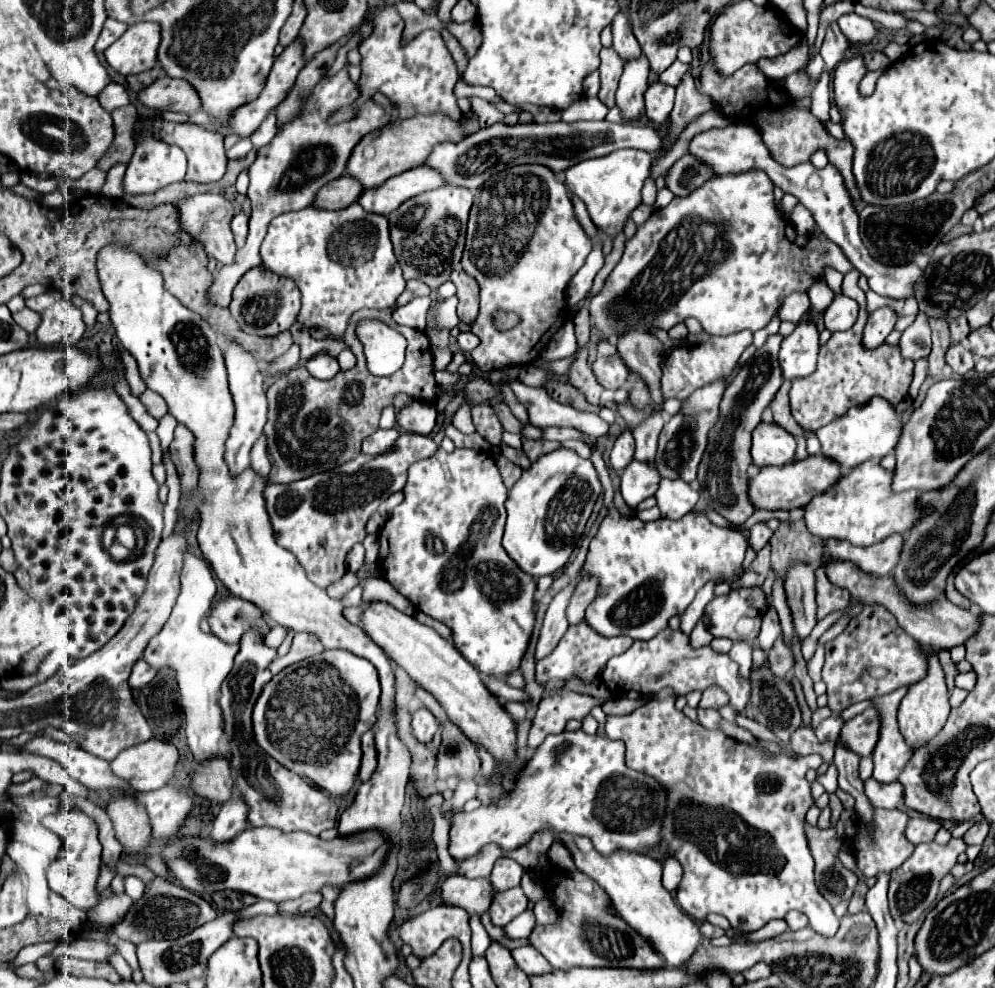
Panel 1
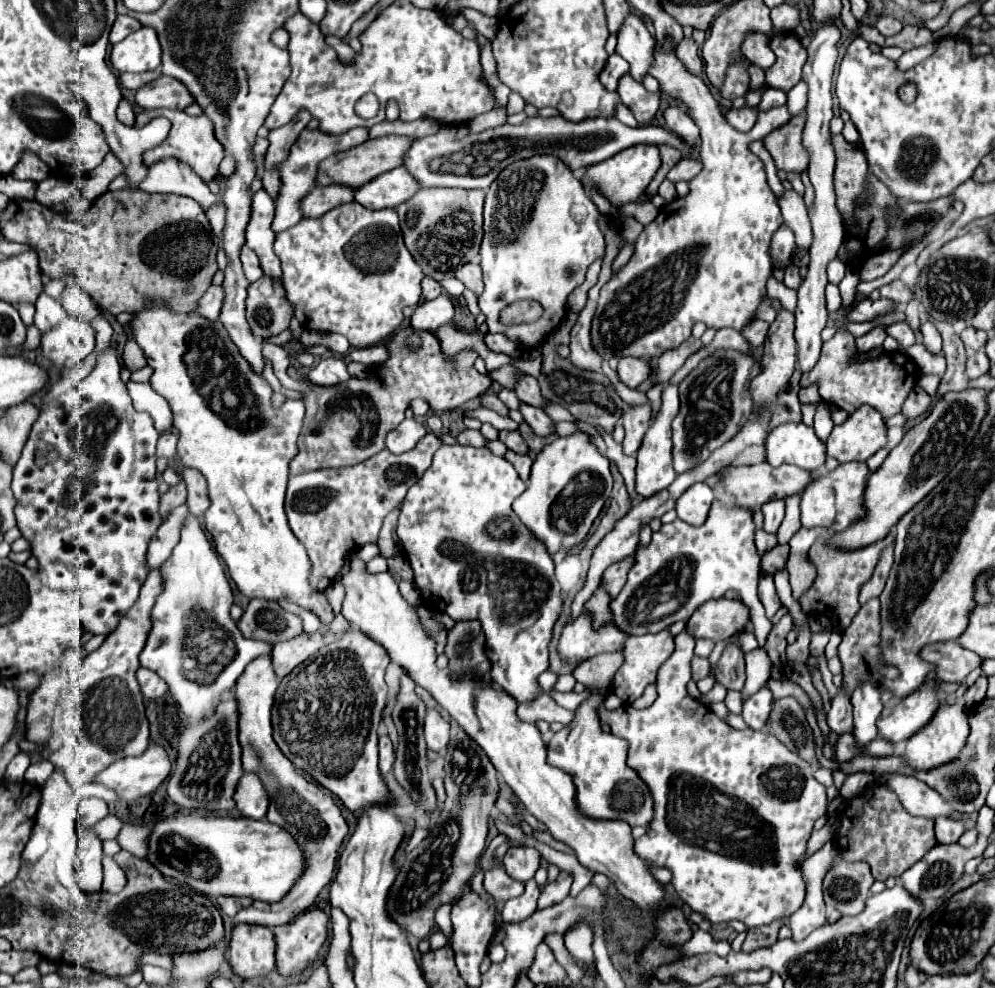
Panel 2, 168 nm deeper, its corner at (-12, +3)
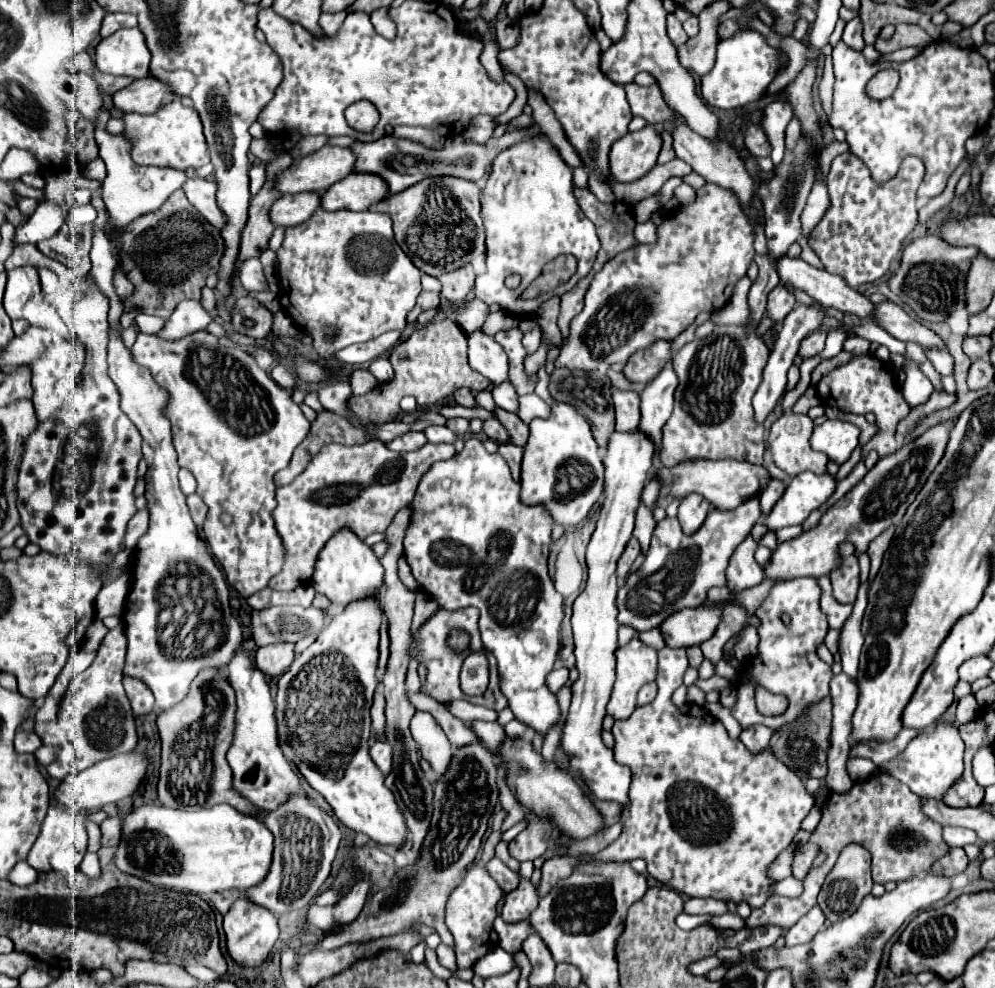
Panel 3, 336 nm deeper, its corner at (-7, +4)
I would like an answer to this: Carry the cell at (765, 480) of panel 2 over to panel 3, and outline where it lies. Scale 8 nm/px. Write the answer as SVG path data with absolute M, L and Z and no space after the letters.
M688 459L672 469L660 469L658 479L662 485L670 487L668 499L684 499L690 493L702 495L708 503L712 503L716 509L734 509L740 505L742 499L752 497L762 489L762 481L766 481L770 473L766 467L756 467L750 463L742 461L732 461L732 459L722 459L722 461L710 461L710 459Z

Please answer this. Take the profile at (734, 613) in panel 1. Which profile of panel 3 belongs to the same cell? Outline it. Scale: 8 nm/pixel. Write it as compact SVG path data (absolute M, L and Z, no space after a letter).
M700 605L694 609L682 609L666 617L658 627L666 647L692 647L710 639L720 623L720 609L712 605Z

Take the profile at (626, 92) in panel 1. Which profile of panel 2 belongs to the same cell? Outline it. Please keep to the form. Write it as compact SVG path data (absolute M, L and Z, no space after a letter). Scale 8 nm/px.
M631 14L627 18L627 22L623 24L623 28L619 30L619 36L617 36L617 54L623 56L629 64L631 64L631 76L643 84L643 78L649 76L649 70L655 62L655 38L647 32L645 24L641 22L639 16Z

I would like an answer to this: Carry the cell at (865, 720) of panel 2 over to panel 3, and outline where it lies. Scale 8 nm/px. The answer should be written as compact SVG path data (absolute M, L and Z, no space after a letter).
M862 583L854 601L854 609L850 613L850 617L846 619L844 627L842 627L842 637L840 637L840 657L842 657L842 669L846 675L850 675L852 679L856 679L858 673L858 657L860 657L860 649L862 649L862 633L860 633L860 621L866 609L866 593L868 593L870 583Z

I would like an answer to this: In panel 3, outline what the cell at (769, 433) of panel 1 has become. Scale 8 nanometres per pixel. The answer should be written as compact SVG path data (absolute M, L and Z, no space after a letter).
M786 411L778 417L768 433L768 451L784 473L798 475L804 471L812 471L816 475L826 473L828 457L820 451L810 449L810 433L814 421L808 415L798 415Z

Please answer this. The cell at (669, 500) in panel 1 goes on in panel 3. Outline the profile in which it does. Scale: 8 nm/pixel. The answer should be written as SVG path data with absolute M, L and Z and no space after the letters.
M690 495L690 497L682 499L680 511L678 511L678 521L680 521L682 531L686 535L692 535L694 531L698 531L708 515L708 509L710 509L710 503L704 497Z

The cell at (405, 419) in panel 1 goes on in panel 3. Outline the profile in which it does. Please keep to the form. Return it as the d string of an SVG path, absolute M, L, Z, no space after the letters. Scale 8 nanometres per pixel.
M430 425L424 429L430 443L454 443L456 435L444 425Z

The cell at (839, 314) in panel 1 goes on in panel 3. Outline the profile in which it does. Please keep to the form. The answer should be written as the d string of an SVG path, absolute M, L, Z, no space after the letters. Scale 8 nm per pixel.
M892 301L880 303L874 317L876 321L882 321L882 329L886 329L898 341L912 341L918 343L922 349L946 349L944 341L932 329L912 319L902 307L894 305Z

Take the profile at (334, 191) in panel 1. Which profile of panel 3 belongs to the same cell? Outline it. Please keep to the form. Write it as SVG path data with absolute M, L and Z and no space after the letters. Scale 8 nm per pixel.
M296 193L296 195L282 195L270 207L270 221L276 227L294 227L300 225L310 217L314 209L318 209L320 193Z

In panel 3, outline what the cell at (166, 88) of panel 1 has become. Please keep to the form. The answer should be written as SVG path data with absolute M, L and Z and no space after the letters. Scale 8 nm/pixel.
M154 77L136 79L128 87L112 95L116 109L120 109L122 113L142 113L142 115L158 111L172 99L174 93L170 93L170 87L164 85L162 81L156 81Z

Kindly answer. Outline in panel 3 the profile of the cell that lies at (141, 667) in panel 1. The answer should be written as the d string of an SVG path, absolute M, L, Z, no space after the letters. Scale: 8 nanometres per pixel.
M124 677L124 691L130 699L132 713L136 717L138 715L148 715L152 711L154 697L152 697L150 689L146 689L146 685L142 685L142 681L134 681L132 677Z

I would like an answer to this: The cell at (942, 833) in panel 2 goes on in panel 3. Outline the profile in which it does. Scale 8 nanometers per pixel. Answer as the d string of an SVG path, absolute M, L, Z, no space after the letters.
M944 827L944 839L950 847L964 847L968 843L976 843L978 835L964 827Z

